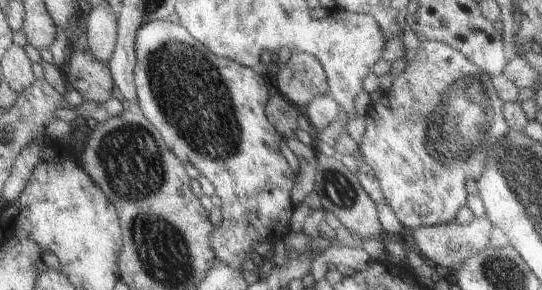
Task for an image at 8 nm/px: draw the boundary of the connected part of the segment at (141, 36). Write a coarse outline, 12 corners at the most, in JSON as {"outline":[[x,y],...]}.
{"outline":[[168,19],[136,33],[139,113],[213,185],[214,259],[287,236],[261,76]]}

